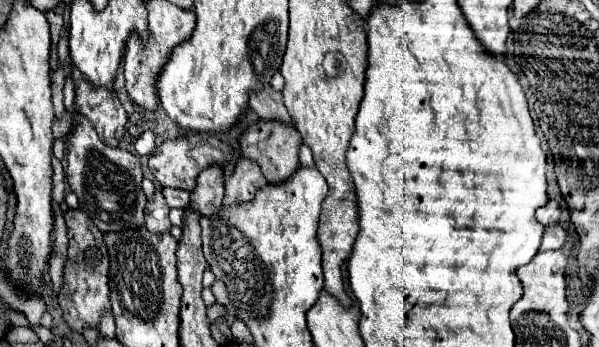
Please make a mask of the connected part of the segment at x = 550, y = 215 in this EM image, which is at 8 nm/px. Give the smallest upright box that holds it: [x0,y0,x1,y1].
[536,201,560,227]

